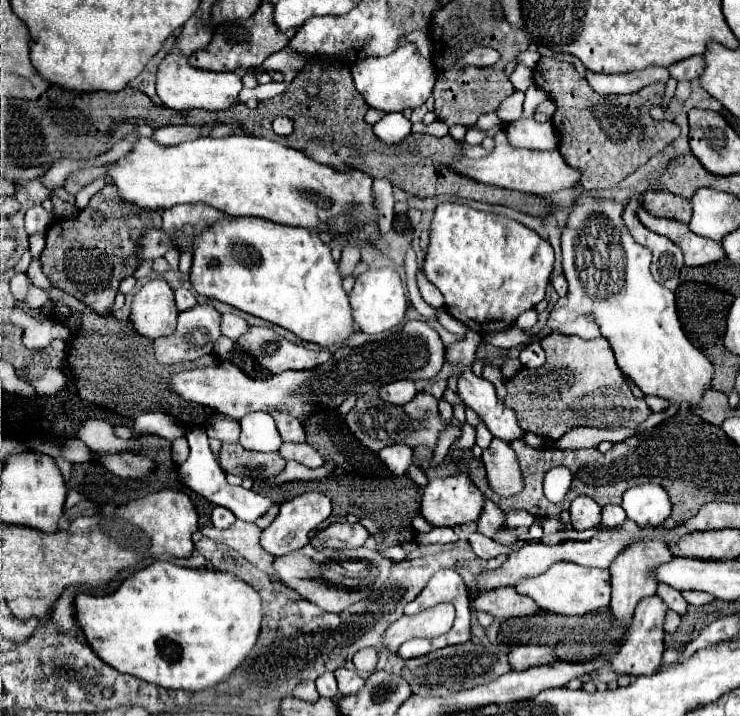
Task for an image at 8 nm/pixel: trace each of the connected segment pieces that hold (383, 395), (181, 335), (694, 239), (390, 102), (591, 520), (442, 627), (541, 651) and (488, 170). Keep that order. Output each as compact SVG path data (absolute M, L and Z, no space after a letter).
M410 379L394 381L394 383L388 383L388 385L380 387L380 399L388 401L392 405L404 405L404 403L412 401L414 395L416 395L416 387Z
M208 303L180 313L176 331L154 341L156 359L160 363L180 363L212 353L210 345L220 337L220 319L222 315Z
M638 207L638 219L650 229L656 231L658 235L664 235L672 239L684 253L684 265L688 267L700 267L708 263L716 263L724 259L724 251L718 241L700 237L688 229L688 225L674 221L674 219L662 219L662 217L652 217L648 211Z
M406 43L386 57L368 57L364 61L358 61L352 67L352 77L356 91L364 97L364 101L372 109L392 113L392 111L402 111L406 107L414 109L424 105L432 93L436 71L432 61L424 59L414 43Z
M576 497L576 501L572 501L570 505L570 517L572 517L572 527L576 531L598 527L600 505L596 505L596 501L590 497Z
M448 603L424 609L424 613L416 613L412 617L402 615L382 637L382 647L396 651L404 641L412 637L440 637L452 627L452 621L454 609Z
M516 645L508 653L508 661L512 665L512 671L524 671L528 667L552 663L552 661L556 661L556 657L552 655L552 647L544 647L544 645Z
M498 131L494 136L494 153L482 159L460 157L450 167L470 179L476 179L486 185L496 185L504 189L514 189L522 193L532 193L540 197L548 197L550 193L576 187L580 183L580 171L572 169L562 157L560 151L530 151L530 149L516 149L508 143L504 131Z

